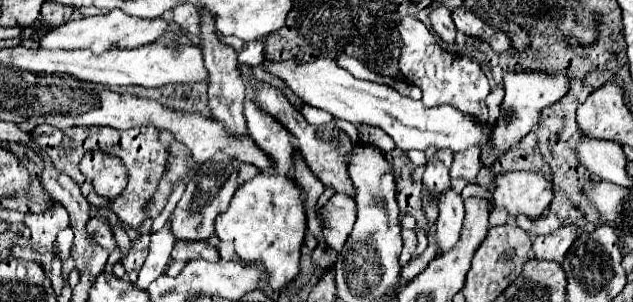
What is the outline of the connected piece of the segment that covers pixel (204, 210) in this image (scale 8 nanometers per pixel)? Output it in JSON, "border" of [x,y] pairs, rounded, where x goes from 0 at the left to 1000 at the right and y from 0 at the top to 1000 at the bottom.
{"border":[[[325,530],[316,543],[313,570],[300,589],[294,636],[288,642],[281,682],[275,689],[269,715],[269,768],[275,775],[278,795],[329,795],[338,775],[338,735],[348,702],[357,702],[373,623],[376,623],[376,556],[363,536],[341,536],[341,530]]]}

